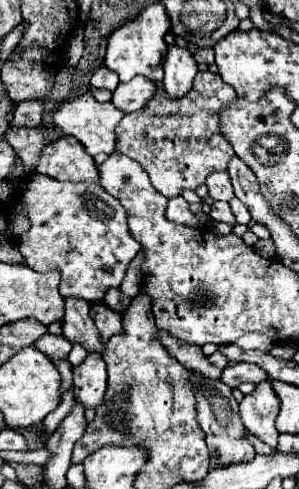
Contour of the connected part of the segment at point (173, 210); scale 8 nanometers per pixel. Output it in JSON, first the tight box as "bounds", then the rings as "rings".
{"bounds":[166,197,200,227],"rings":[[[174,197],[168,199],[168,209],[166,209],[166,217],[174,223],[182,223],[182,225],[190,225],[190,227],[198,227],[200,221],[190,213],[188,203],[182,197]]]}

